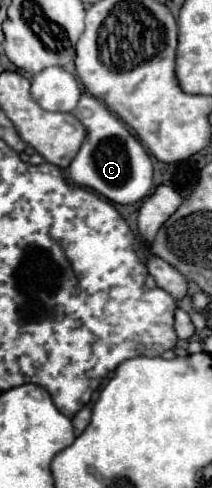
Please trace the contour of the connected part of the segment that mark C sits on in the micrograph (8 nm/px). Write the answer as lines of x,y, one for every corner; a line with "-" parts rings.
87,93
79,99
79,107
73,115
87,129
87,137
69,165
69,179
79,187
97,191
113,203
129,205
145,199
153,187
153,163
143,145
129,133
127,125
109,111
103,101

